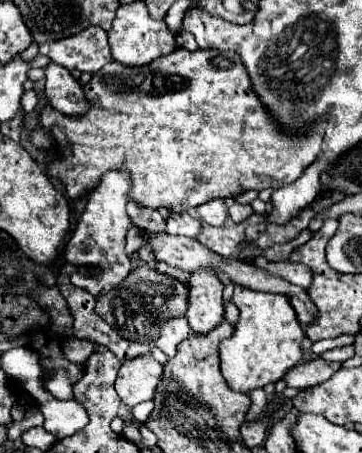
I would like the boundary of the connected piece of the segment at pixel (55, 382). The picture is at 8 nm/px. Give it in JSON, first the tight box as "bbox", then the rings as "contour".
{"bbox":[44,368,72,400],"contour":[[[56,368],[56,370],[54,370],[54,376],[46,382],[44,388],[46,388],[54,398],[60,398],[60,400],[70,400],[70,398],[72,398],[72,392],[70,392],[72,382],[70,382],[70,378],[68,378],[66,368]]]}

